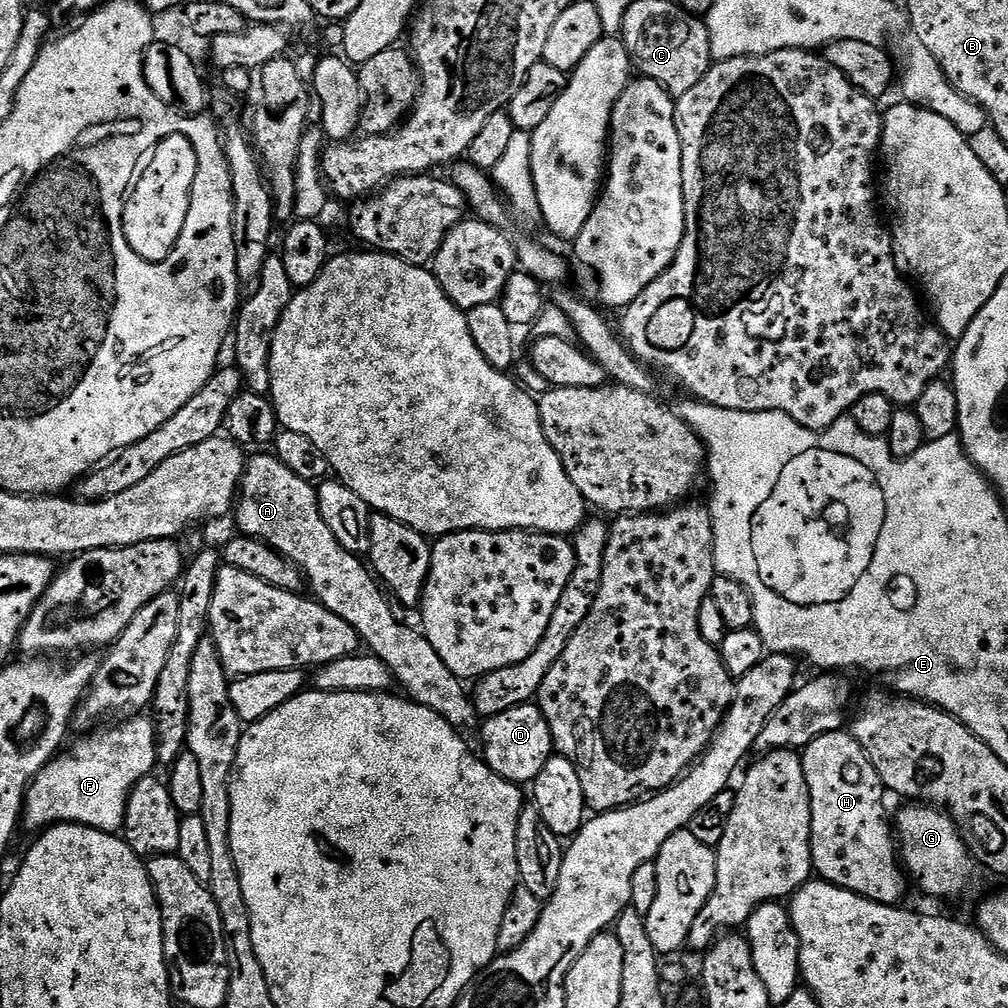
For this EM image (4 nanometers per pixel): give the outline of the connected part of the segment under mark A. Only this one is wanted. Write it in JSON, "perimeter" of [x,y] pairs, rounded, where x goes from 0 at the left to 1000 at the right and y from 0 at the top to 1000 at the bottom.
{"perimeter":[[[254,452],[242,461],[242,472],[238,475],[236,495],[232,500],[232,513],[239,529],[243,532],[253,532],[262,537],[263,540],[277,546],[287,558],[298,564],[299,572],[310,582],[309,590],[317,596],[318,601],[327,605],[327,609],[335,609],[339,617],[347,617],[351,625],[358,633],[360,642],[370,651],[374,651],[387,665],[390,676],[398,679],[400,689],[413,698],[423,700],[431,704],[446,720],[453,724],[460,722],[471,723],[474,718],[472,705],[468,700],[465,684],[461,676],[457,675],[435,653],[435,645],[427,641],[427,637],[421,632],[420,626],[408,623],[400,619],[393,612],[394,604],[390,596],[383,590],[382,584],[375,578],[374,572],[367,566],[366,561],[358,553],[349,548],[344,548],[327,530],[327,522],[319,518],[319,510],[315,506],[315,494],[313,484],[306,481],[296,469],[290,464],[285,464],[278,456],[270,452]]]}

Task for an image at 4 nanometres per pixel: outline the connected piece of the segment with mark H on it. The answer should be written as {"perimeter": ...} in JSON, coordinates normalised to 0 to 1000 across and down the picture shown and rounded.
{"perimeter":[[[834,724],[815,728],[805,734],[796,743],[800,780],[804,784],[804,847],[806,864],[813,872],[823,875],[835,883],[843,883],[855,891],[863,891],[872,897],[892,898],[897,889],[899,865],[891,848],[891,837],[887,832],[887,821],[877,811],[879,783],[871,772],[871,764],[863,760],[855,740],[846,732],[844,725]]]}

